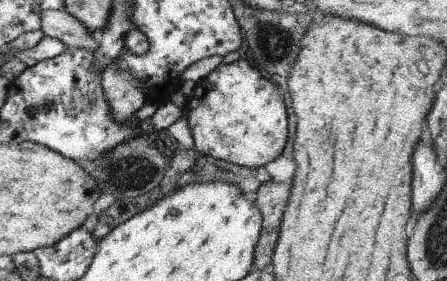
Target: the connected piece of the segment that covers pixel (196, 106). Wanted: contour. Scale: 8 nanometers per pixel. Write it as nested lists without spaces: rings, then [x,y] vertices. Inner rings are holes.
[[[246,60],[219,63],[205,77],[195,82],[191,95],[184,102],[184,117],[193,139],[193,147],[202,154],[246,168],[264,166],[277,159],[287,140],[287,109],[275,85]]]

